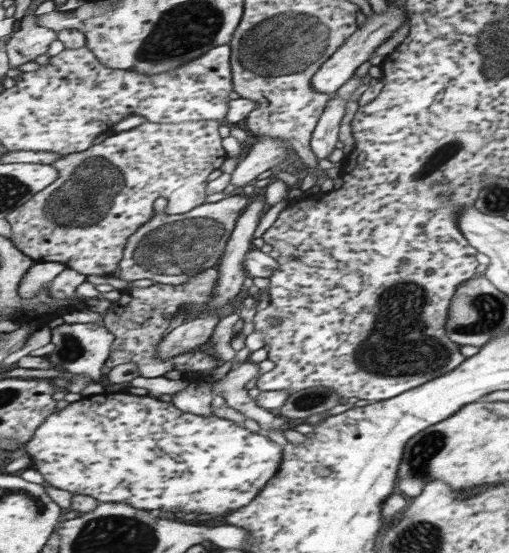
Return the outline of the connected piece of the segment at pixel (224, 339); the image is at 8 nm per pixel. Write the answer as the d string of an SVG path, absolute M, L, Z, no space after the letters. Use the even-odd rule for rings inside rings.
M230 313L221 316L220 323L216 325L210 341L207 343L213 350L213 356L228 361L232 359L230 370L240 367L245 361L235 361L235 351L230 347L230 339L233 337L240 319L238 313Z

